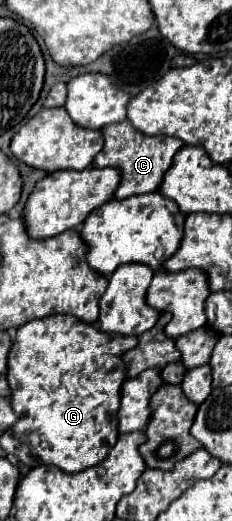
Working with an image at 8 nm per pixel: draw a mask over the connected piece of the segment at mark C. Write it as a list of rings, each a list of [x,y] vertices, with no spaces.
[[[128,120],[102,128],[102,136],[104,136],[104,148],[94,158],[94,166],[96,168],[112,166],[112,168],[122,170],[122,182],[120,182],[120,186],[116,190],[118,200],[128,198],[128,196],[136,196],[136,194],[156,192],[160,188],[160,184],[162,184],[164,172],[172,166],[174,154],[184,146],[184,142],[178,142],[178,138],[146,136],[146,134],[138,132]]]

